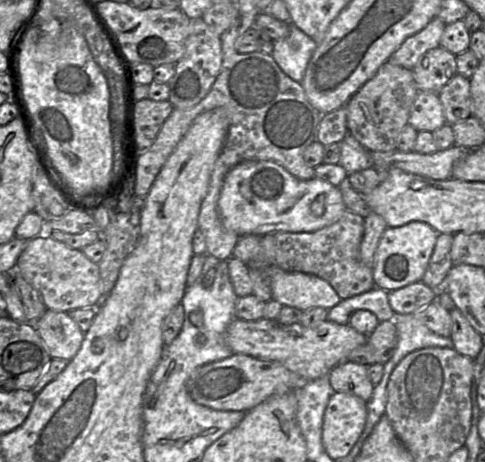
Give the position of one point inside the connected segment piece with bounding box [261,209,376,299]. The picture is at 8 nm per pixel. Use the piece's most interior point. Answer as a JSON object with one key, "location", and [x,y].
{"location":[332,253]}

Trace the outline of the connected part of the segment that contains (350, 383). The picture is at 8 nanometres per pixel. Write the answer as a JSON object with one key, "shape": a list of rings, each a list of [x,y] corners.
{"shape":[[[351,361],[338,364],[328,375],[331,387],[336,392],[351,393],[368,402],[374,385],[368,376],[367,367]]]}

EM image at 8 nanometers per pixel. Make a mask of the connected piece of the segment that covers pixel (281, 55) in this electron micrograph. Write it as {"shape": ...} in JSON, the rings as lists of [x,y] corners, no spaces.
{"shape":[[[290,23],[289,35],[273,42],[271,55],[287,76],[301,83],[317,45],[314,39]]]}

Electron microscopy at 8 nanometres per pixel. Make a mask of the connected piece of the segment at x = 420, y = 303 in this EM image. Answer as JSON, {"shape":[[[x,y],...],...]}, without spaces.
{"shape":[[[420,280],[388,292],[388,302],[395,314],[414,313],[432,302],[436,291]]]}

